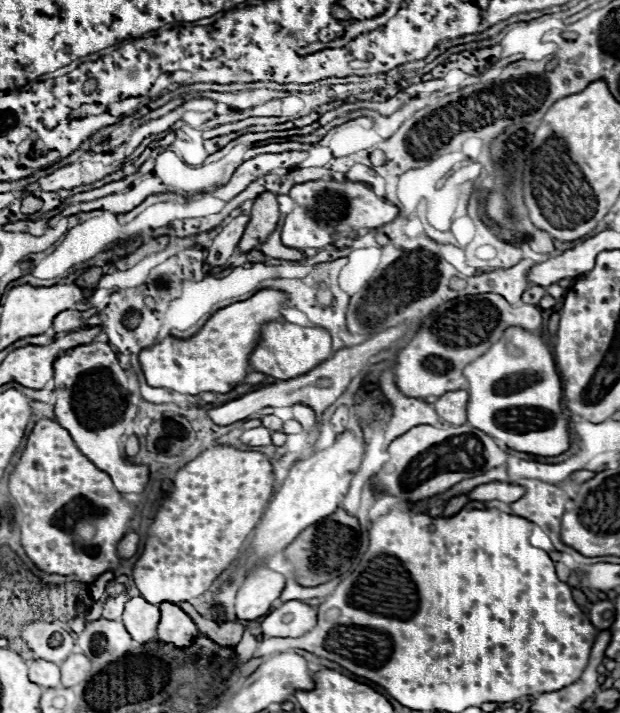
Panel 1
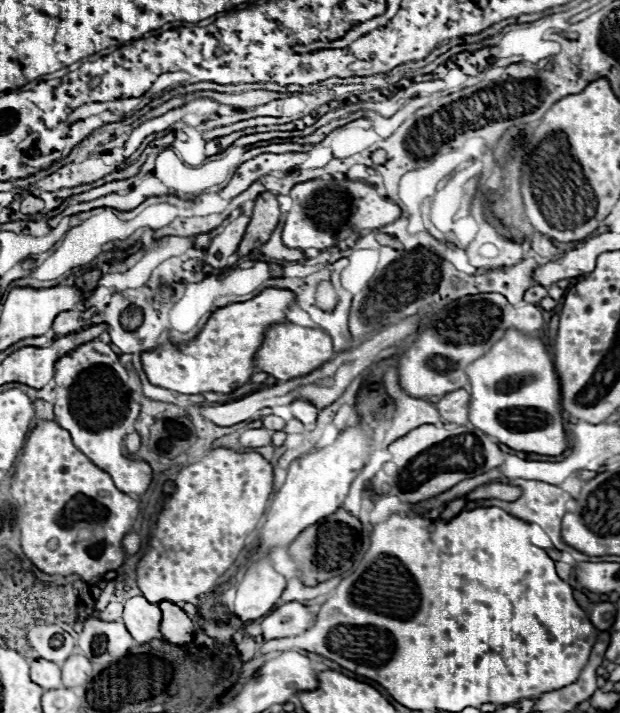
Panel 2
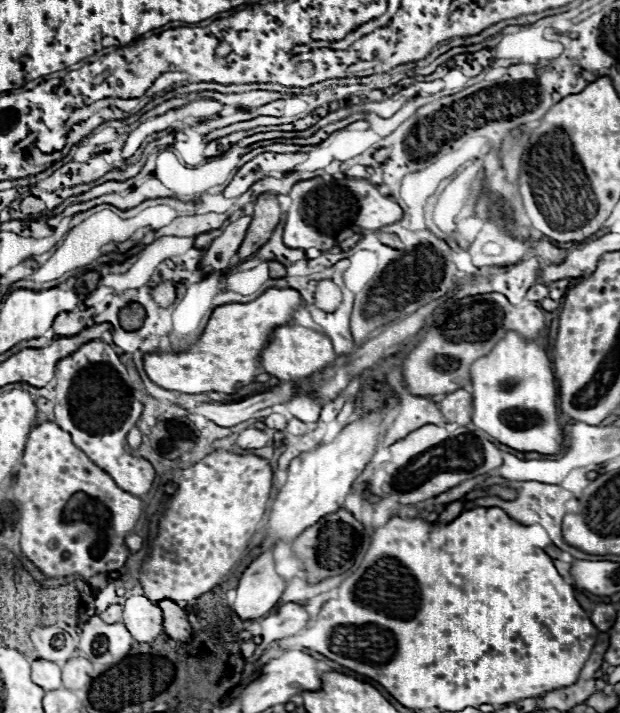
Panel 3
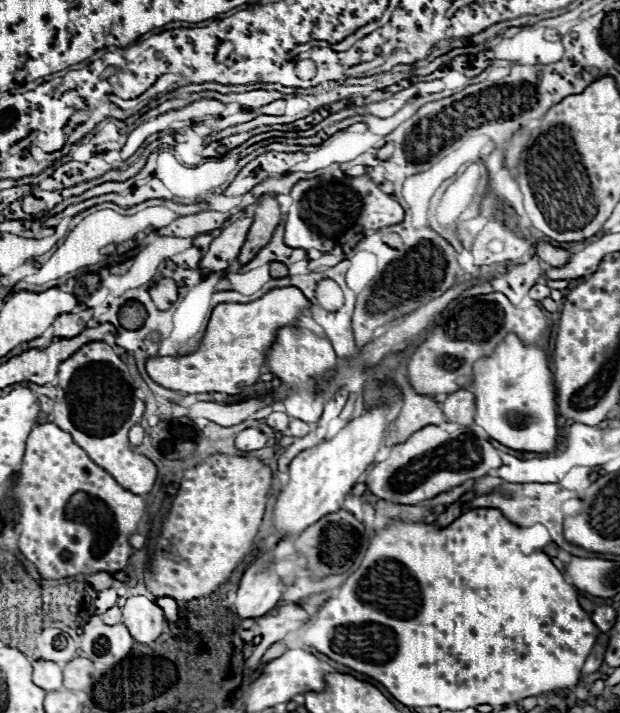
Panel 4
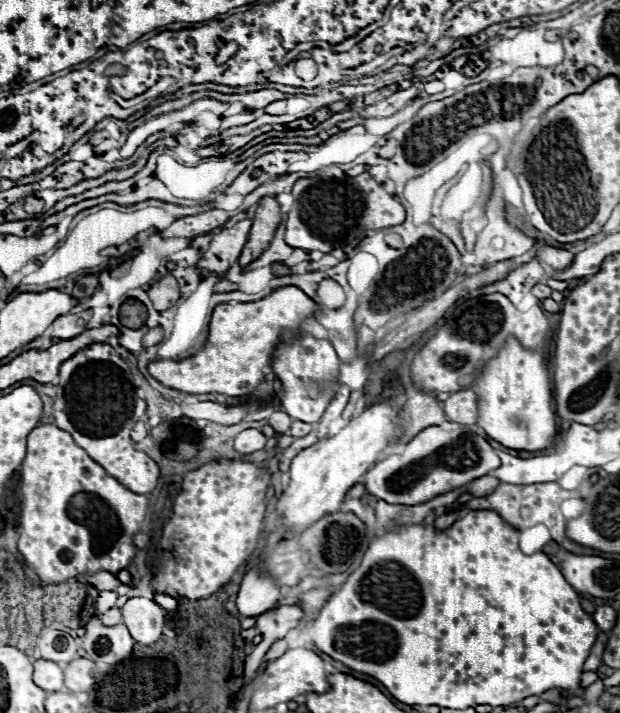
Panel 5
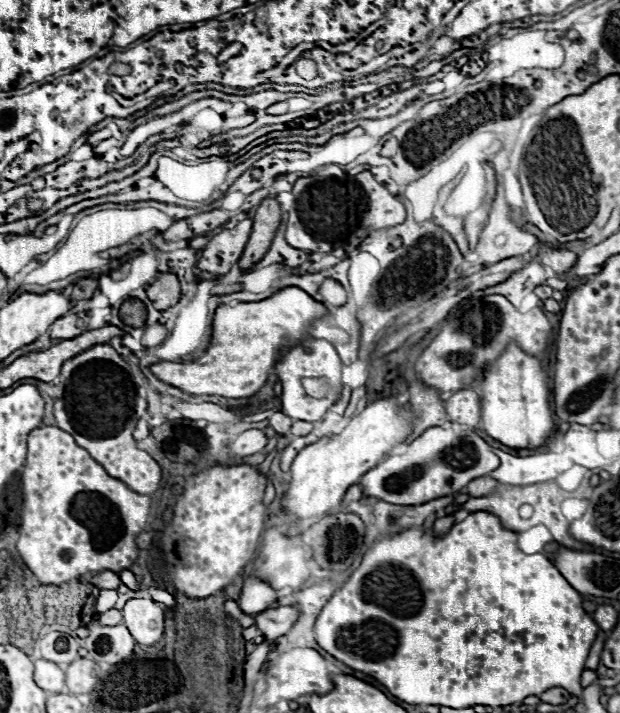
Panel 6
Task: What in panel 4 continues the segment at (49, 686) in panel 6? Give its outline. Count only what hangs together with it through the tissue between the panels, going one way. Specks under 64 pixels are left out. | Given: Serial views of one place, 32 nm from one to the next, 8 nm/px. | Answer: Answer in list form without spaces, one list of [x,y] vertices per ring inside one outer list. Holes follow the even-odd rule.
[[[36,660],[36,662],[32,662],[32,668],[34,668],[32,680],[36,686],[44,688],[46,692],[64,688],[62,686],[62,670],[58,664],[54,664],[50,660]]]

